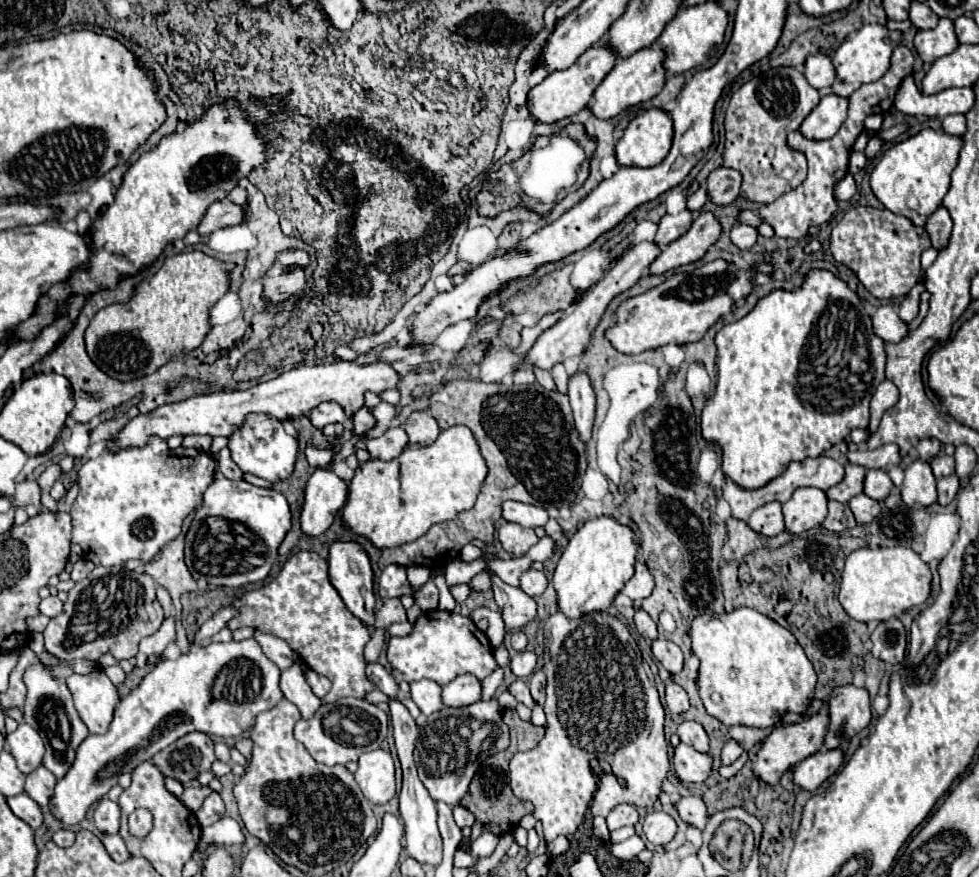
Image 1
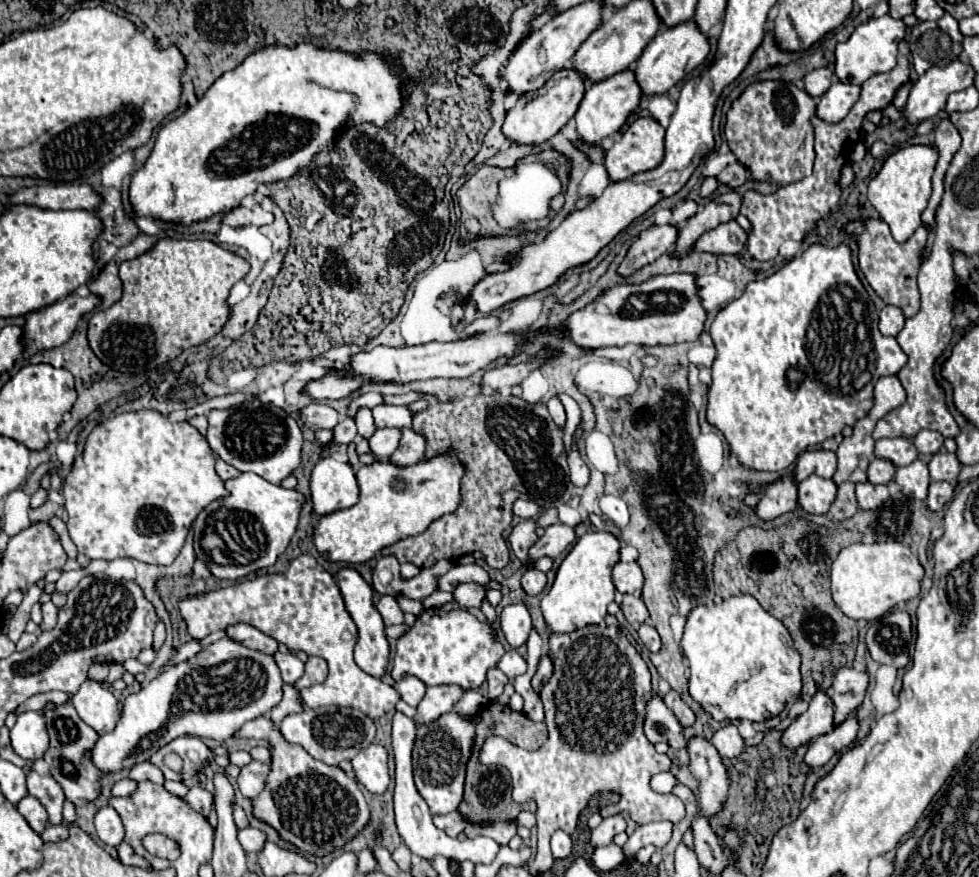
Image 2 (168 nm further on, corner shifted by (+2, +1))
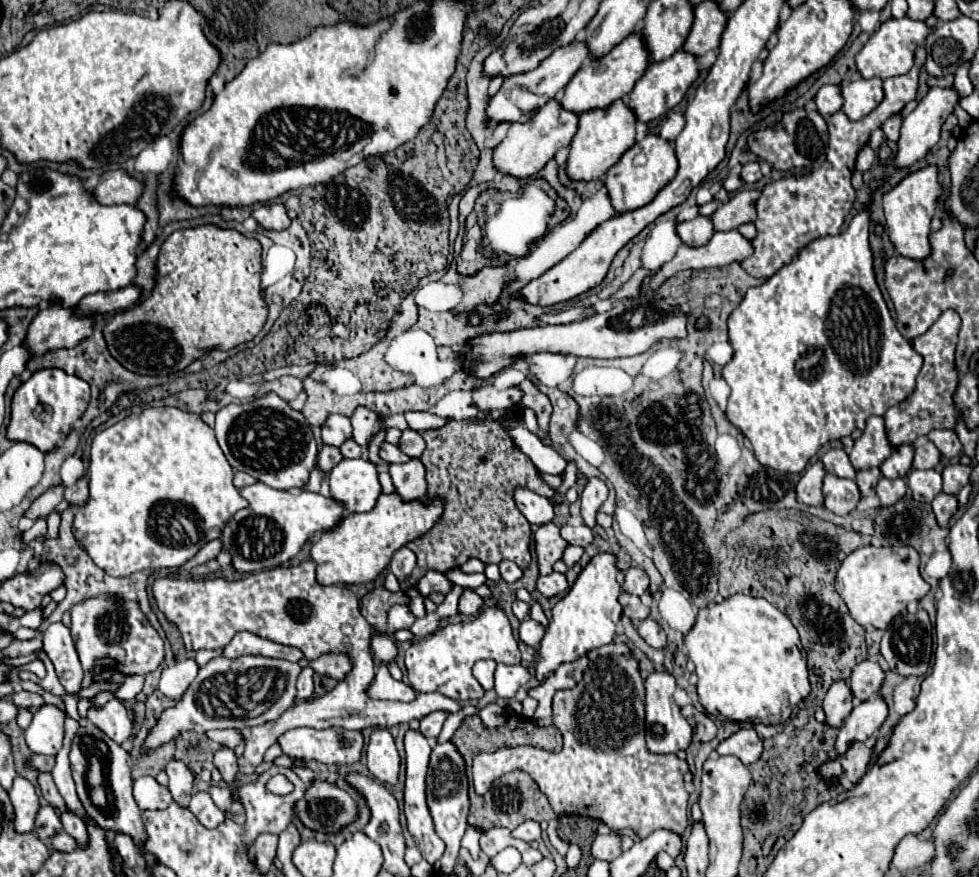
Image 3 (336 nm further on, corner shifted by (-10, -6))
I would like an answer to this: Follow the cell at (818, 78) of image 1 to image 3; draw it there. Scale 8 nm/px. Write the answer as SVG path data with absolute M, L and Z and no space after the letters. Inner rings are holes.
M824 85L816 93L816 109L822 117L830 117L832 113L838 113L842 109L842 91L838 85Z

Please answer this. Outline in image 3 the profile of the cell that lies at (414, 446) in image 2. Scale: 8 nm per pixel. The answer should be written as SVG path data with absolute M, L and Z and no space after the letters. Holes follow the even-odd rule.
M412 459L404 465L390 465L390 475L396 487L396 493L402 501L418 501L426 497L426 479L424 465L420 459Z

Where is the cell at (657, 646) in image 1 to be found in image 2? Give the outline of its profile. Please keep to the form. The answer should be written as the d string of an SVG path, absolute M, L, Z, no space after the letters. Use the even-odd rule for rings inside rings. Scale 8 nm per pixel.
M642 624L642 626L638 628L638 636L640 636L642 644L644 644L650 652L658 652L658 650L662 648L660 636L658 636L658 632L654 630L654 626L650 626L650 624Z

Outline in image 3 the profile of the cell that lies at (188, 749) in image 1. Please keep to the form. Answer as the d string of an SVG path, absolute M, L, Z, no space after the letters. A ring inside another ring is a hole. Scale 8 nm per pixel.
M170 761L166 767L166 773L170 777L168 789L172 793L172 799L180 807L186 807L190 801L190 795L192 795L192 781L194 781L190 769L182 761Z

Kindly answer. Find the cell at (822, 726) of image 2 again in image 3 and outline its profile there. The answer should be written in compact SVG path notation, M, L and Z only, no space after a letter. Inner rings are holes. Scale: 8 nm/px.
M846 681L832 683L832 687L828 689L828 693L824 697L822 707L826 711L826 723L832 727L840 727L854 707L854 695L852 695L848 683Z

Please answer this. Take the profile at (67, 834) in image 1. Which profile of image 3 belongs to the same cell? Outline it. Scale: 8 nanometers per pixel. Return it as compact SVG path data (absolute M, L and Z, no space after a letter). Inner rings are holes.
M58 833L56 837L52 837L52 849L54 851L64 851L64 853L70 853L76 849L76 841L68 835L68 833Z

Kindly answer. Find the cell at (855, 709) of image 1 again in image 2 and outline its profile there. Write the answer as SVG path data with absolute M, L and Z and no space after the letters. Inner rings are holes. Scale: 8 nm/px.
M840 668L832 682L832 702L834 702L834 724L848 720L864 700L868 688L868 674L856 672L854 668Z

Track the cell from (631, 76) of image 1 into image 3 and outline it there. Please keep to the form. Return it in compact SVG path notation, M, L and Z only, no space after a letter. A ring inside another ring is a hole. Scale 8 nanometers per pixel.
M622 99L614 101L606 109L592 109L592 111L582 113L578 121L578 131L570 143L570 153L568 153L568 163L566 163L568 179L584 181L584 183L600 179L612 165L616 165L622 153L628 151L636 143L634 127L636 127L636 117Z

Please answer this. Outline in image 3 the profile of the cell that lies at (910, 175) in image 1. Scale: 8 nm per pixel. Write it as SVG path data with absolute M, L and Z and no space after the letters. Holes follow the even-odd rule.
M934 165L924 167L916 173L910 173L892 191L884 193L882 205L884 205L884 215L886 215L888 237L900 255L922 261L932 253L932 247L928 241L930 221L936 213L936 203L938 203L940 195L942 195L942 187L938 183L938 169Z

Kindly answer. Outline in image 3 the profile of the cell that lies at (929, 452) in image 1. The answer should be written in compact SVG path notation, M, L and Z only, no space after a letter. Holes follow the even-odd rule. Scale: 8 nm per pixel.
M940 429L940 431L930 431L928 433L930 441L940 449L944 457L956 457L962 451L962 443L956 437L954 429Z

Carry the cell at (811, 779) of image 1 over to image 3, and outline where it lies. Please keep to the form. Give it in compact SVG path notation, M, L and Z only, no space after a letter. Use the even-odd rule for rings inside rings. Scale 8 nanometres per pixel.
M876 693L872 699L858 701L840 727L838 739L836 739L836 751L838 755L844 755L848 747L854 741L866 741L874 731L880 729L880 725L888 717L888 705L880 693Z

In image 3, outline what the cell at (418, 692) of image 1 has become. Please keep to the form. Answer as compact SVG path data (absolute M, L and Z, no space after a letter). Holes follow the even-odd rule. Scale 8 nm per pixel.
M386 665L376 667L374 681L368 687L368 695L372 699L396 699L396 701L412 701L416 697L414 689L402 681L396 681Z

